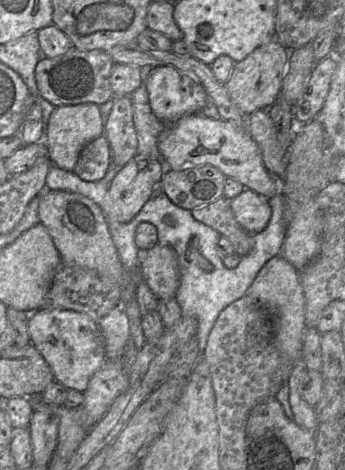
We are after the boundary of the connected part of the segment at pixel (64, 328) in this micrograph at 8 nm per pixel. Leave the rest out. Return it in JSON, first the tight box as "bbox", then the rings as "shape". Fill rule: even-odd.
{"bbox":[28,308,106,392],"shape":[[[41,308],[29,315],[28,332],[31,344],[45,359],[55,380],[67,389],[84,392],[91,377],[106,360],[100,328],[87,314],[73,310]]]}

